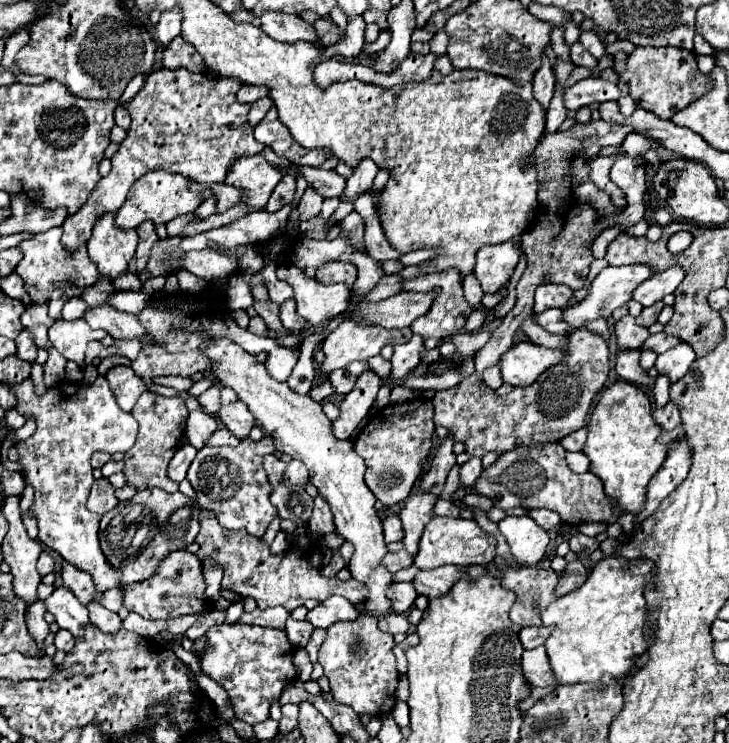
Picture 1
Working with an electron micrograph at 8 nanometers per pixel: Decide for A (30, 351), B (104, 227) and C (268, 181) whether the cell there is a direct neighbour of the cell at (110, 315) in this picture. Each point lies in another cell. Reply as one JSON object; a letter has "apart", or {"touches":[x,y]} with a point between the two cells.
{"A":"apart","B":"apart","C":"apart"}

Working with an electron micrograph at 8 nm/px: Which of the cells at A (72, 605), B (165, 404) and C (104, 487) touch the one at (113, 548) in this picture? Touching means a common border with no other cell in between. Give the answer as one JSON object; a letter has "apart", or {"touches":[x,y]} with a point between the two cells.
{"A":"apart","B":{"touches":[159,489]},"C":{"touches":[110,509]}}

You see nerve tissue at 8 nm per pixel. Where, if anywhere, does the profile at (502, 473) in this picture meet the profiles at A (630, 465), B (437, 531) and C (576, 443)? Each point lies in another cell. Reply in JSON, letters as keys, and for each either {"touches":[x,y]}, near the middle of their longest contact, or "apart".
{"A":{"touches":[605,492]},"B":"apart","C":{"touches":[563,447]}}

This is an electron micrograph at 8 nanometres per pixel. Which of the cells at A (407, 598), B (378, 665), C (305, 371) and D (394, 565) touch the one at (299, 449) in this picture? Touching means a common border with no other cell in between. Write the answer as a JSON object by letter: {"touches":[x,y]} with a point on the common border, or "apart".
{"A":{"touches":[388,597]},"B":{"touches":[368,616]},"C":{"touches":[293,390]},"D":{"touches":[384,564]}}

